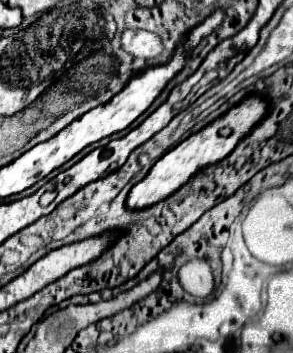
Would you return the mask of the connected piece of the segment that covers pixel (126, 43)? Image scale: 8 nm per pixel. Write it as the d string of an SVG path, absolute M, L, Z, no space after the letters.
M124 30L122 34L122 48L140 58L156 58L162 54L162 40L154 32L144 30Z

